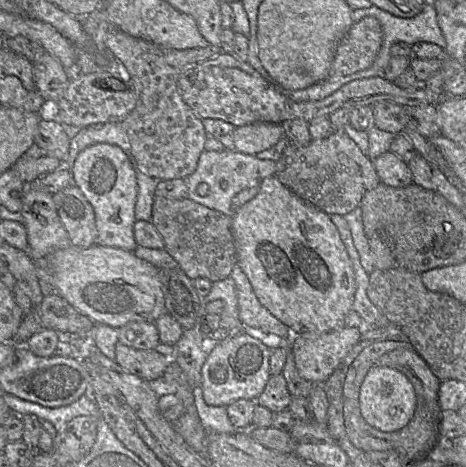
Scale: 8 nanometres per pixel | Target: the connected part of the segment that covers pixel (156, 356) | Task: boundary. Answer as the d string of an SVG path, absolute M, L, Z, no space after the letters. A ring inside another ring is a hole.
M117 342L114 361L126 372L151 381L161 377L169 363L175 361L175 350L173 345L161 343L156 348L140 350Z

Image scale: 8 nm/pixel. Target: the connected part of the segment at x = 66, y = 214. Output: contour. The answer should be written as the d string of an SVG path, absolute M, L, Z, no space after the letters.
M74 185L54 193L52 199L71 245L94 245L97 238L95 212L82 191Z

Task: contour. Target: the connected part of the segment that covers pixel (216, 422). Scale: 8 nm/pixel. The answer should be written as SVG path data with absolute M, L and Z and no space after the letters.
M200 385L193 388L195 407L203 427L208 432L232 434L235 427L229 420L226 406L211 406L203 399L203 391Z

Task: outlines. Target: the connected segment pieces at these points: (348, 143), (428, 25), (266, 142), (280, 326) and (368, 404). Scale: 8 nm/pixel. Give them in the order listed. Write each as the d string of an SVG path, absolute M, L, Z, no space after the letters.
M333 130L327 137L313 140L308 145L287 143L276 161L274 176L295 195L327 214L348 214L360 206L364 194L380 184L371 161L343 130Z
M426 3L422 10L411 18L393 16L374 5L353 9L351 12L353 22L358 22L364 17L376 18L381 26L381 47L372 66L381 68L381 72L389 62L390 48L395 43L411 46L417 42L429 42L445 48L445 39L437 22L437 11L431 3Z
M255 122L235 127L231 132L234 150L248 155L256 155L258 152L274 146L283 138L283 130L280 124L269 122Z
M234 265L229 277L235 285L241 326L258 328L265 333L273 333L281 338L290 338L290 329L259 302L247 276L239 266Z
M372 366L367 372L359 391L359 408L367 424L383 432L398 431L411 420L416 395L409 379L400 371L386 366Z

